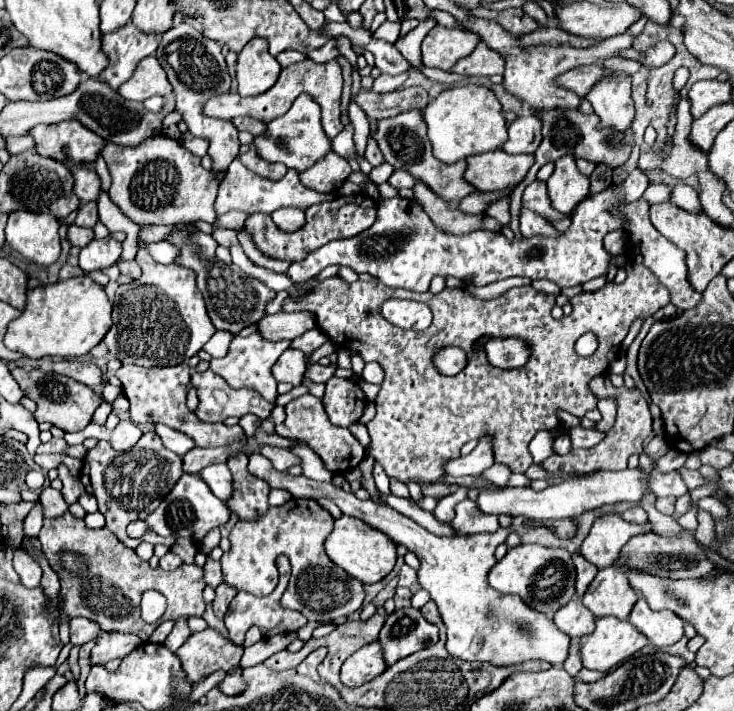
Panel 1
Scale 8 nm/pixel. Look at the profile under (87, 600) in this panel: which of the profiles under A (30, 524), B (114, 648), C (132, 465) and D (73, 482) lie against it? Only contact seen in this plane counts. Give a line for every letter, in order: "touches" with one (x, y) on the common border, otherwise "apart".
A: touches (43, 519)
B: touches (124, 632)
C: touches (118, 538)
D: touches (63, 498)

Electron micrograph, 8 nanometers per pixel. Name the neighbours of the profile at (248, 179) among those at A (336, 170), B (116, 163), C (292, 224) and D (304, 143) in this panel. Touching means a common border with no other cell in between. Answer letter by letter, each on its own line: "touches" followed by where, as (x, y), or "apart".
A: touches (313, 189)
B: touches (215, 199)
C: touches (287, 207)
D: touches (294, 169)

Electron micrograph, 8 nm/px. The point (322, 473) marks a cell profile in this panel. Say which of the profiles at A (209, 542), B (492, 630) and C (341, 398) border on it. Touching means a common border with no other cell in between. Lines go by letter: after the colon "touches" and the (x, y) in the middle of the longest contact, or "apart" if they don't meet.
A: apart
B: touches (314, 480)
C: apart

